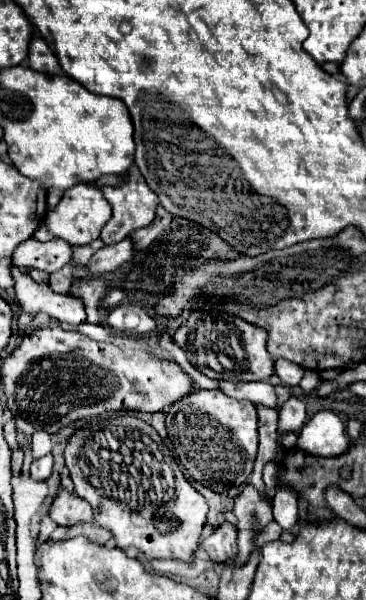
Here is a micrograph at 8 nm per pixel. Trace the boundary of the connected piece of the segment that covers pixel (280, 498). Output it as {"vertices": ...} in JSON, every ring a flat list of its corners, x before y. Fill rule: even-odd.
{"vertices":[[280,486,276,490,272,510,274,510,274,520,284,530,290,530,298,518,298,494,288,486]]}

